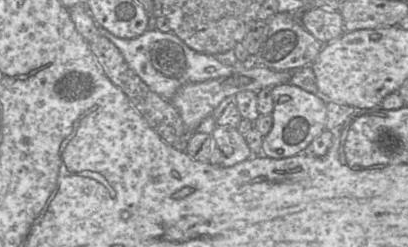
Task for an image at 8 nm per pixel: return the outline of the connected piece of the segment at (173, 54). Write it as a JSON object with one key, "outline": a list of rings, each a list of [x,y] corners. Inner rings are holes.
{"outline":[[[99,29],[99,31],[102,36],[108,38],[120,50],[128,66],[150,90],[168,101],[184,84],[217,79],[254,67],[254,61],[250,55],[246,62],[237,60],[235,65],[224,65],[214,55],[194,51],[172,31],[162,32],[158,29],[147,29],[142,35],[131,39],[116,37],[106,29],[105,31]]]}

